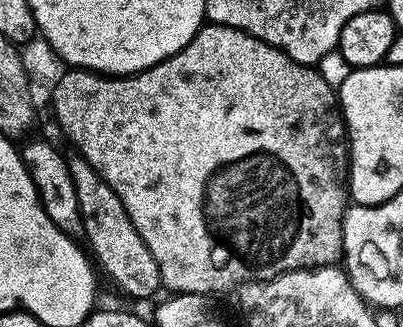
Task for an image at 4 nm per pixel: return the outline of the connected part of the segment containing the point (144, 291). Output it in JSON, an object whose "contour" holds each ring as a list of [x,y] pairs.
{"contour":[[[68,157],[67,167],[69,176],[77,188],[77,204],[83,221],[82,237],[87,238],[86,245],[98,269],[102,273],[104,270],[111,277],[112,284],[121,293],[128,294],[131,298],[153,297],[163,286],[161,272],[157,268],[157,260],[153,260],[153,252],[145,248],[141,232],[133,228],[133,220],[129,220],[129,212],[125,212],[125,204],[117,200],[117,192],[113,192],[113,188],[109,188],[109,184],[101,180],[99,173],[84,158]]]}

